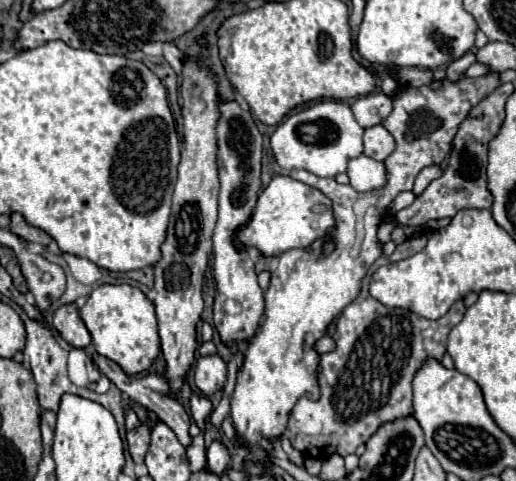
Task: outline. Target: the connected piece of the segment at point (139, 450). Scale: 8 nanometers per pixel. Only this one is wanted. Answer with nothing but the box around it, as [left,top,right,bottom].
[126,423,150,465]

